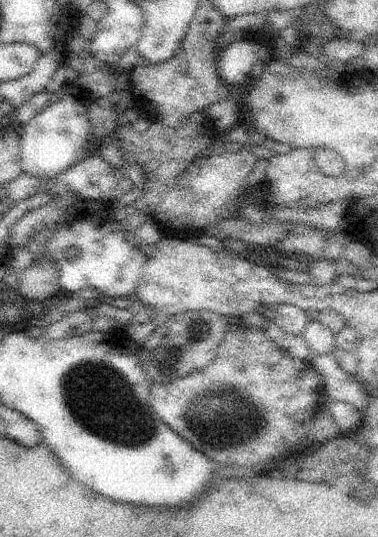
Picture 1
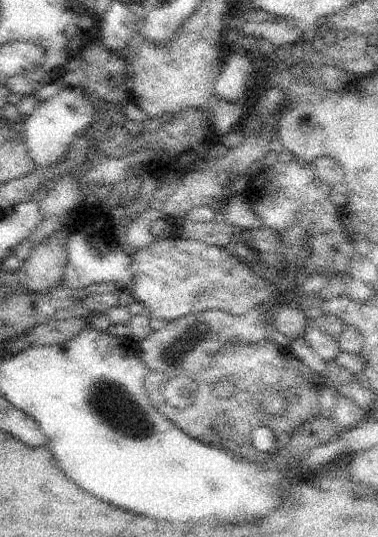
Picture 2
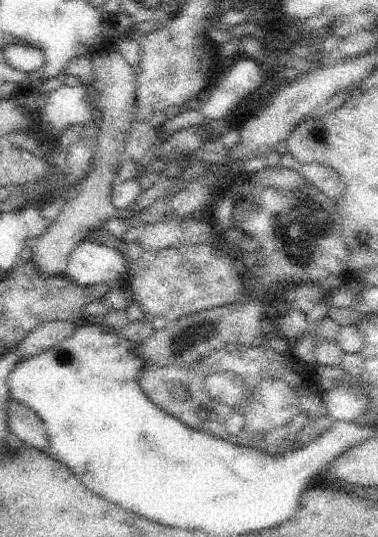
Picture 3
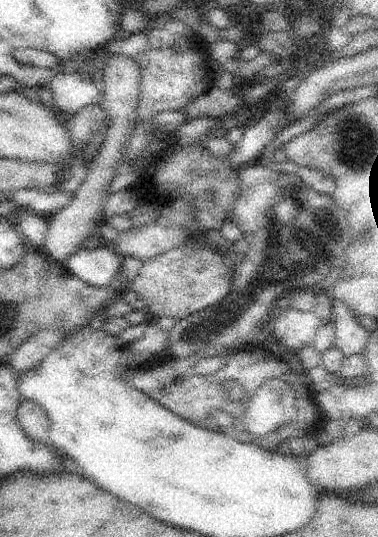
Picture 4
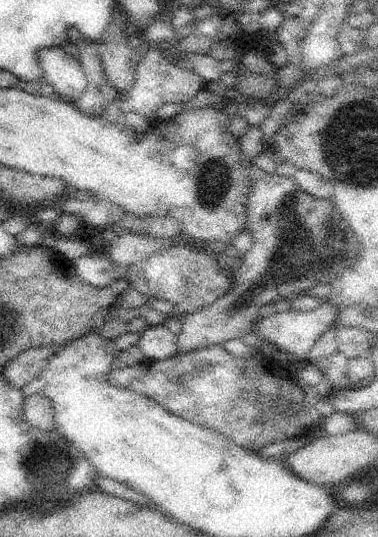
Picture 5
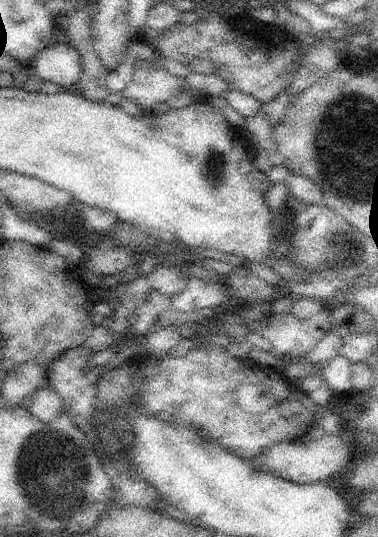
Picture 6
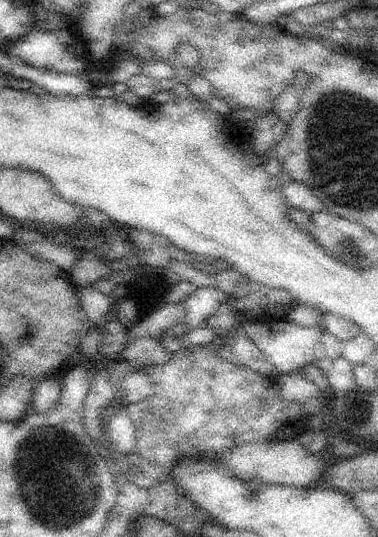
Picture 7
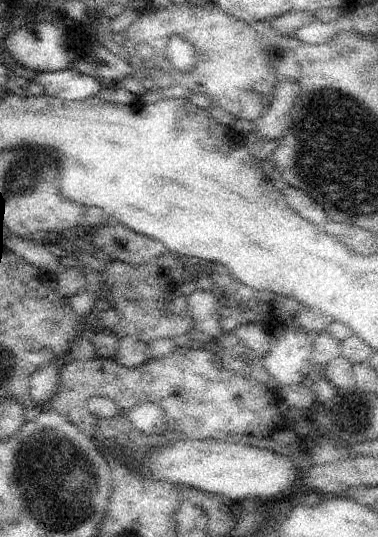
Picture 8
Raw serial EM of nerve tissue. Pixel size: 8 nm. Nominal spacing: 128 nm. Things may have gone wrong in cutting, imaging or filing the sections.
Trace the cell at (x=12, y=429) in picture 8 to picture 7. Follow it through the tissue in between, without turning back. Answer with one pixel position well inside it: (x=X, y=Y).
(x=8, y=405)

